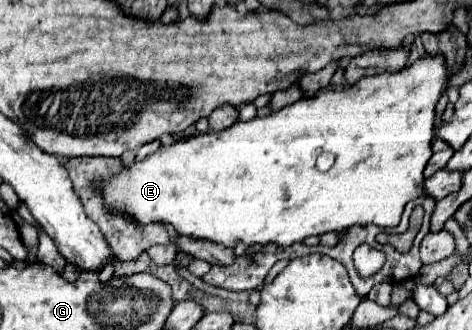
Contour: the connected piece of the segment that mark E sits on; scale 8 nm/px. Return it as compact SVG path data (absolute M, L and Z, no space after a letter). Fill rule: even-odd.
M424 57L416 61L410 67L404 67L400 73L384 73L376 77L364 77L352 87L346 89L330 89L322 91L314 97L304 97L292 105L282 107L280 111L272 111L262 117L254 117L252 121L238 121L236 125L224 129L224 131L208 131L204 135L194 135L186 141L176 141L170 147L160 147L158 151L150 153L142 161L132 161L122 167L120 173L94 181L94 187L102 193L104 197L104 207L108 213L122 213L128 219L136 221L138 225L148 225L148 223L168 223L176 229L178 235L186 235L192 239L208 239L212 243L220 243L228 249L236 247L236 241L242 241L244 245L280 245L288 247L292 243L300 243L302 239L310 235L324 235L324 233L340 233L352 225L378 225L378 227L396 227L400 223L400 215L406 207L408 201L416 197L424 197L424 167L428 159L432 157L430 149L430 139L434 137L434 105L440 99L440 95L446 91L446 81L448 81L448 69L444 65L442 57ZM320 153L332 153L334 165L328 171L318 171L316 159Z

